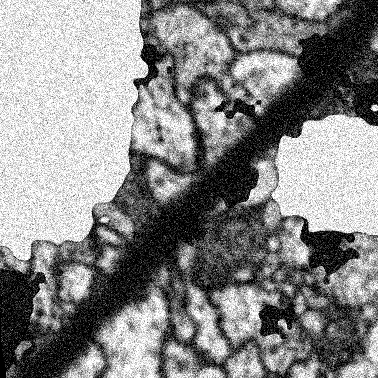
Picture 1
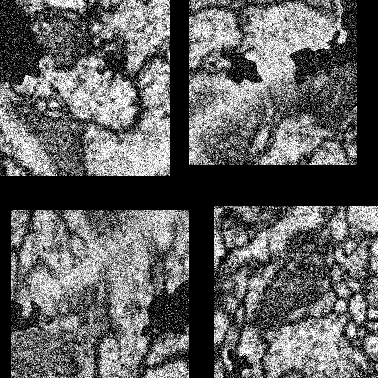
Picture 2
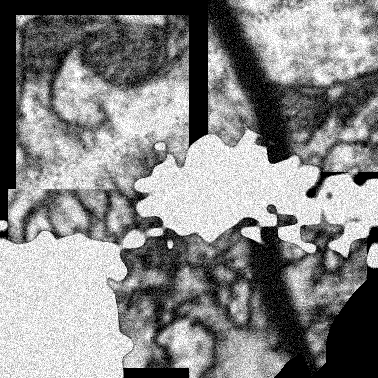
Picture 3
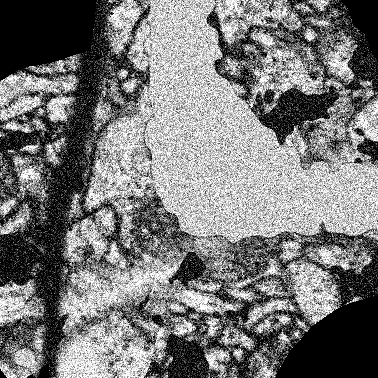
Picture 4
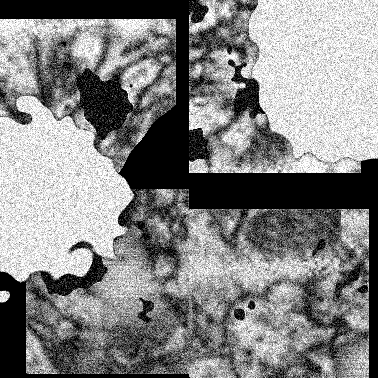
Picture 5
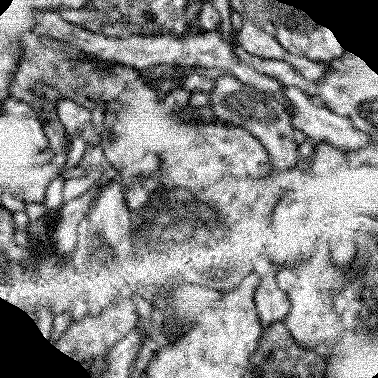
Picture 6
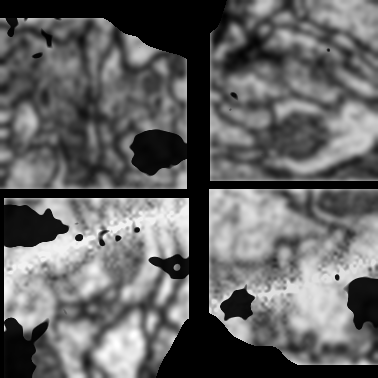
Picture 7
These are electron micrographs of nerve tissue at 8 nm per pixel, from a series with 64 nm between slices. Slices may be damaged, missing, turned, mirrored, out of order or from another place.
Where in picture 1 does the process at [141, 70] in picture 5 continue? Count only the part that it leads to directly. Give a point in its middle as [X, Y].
[75, 280]

